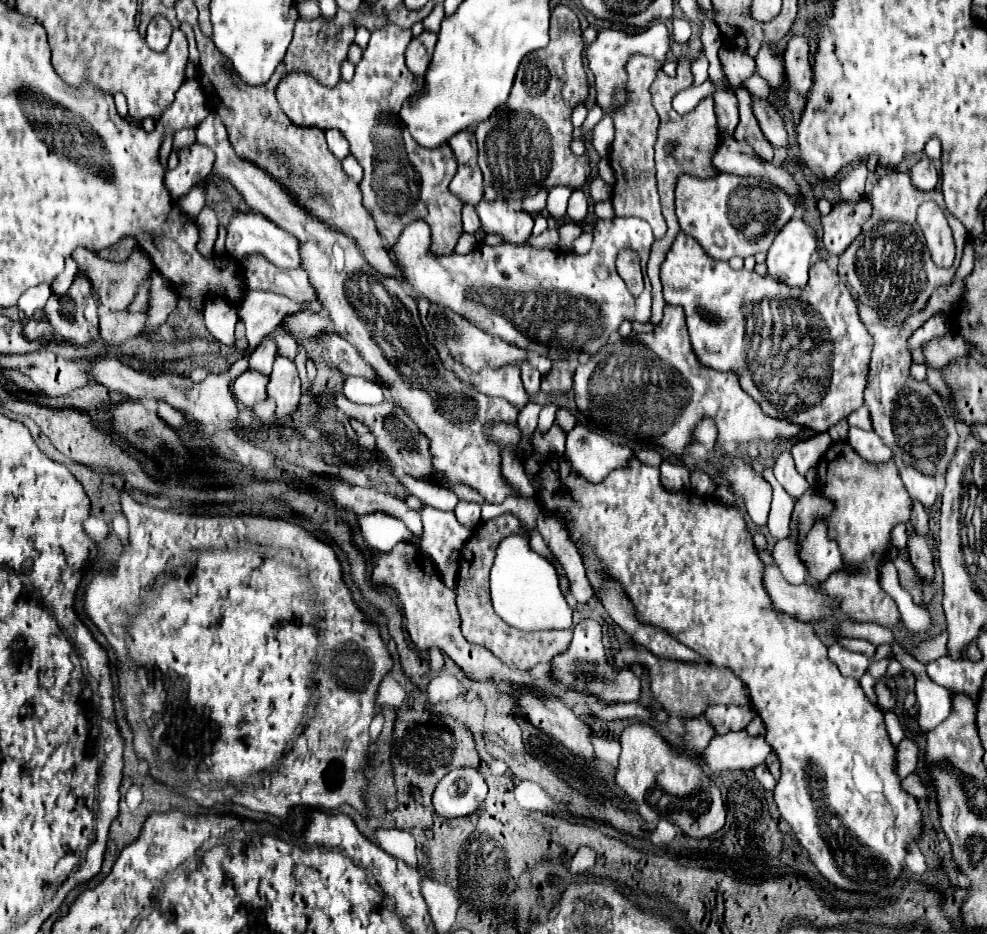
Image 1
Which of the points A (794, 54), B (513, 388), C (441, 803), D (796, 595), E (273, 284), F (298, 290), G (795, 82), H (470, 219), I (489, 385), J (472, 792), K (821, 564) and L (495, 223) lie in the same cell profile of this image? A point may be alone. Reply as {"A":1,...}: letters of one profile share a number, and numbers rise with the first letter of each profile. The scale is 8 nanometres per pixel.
{"A":1,"B":2,"C":3,"D":4,"E":5,"F":5,"G":1,"H":6,"I":2,"J":3,"K":7,"L":8}

